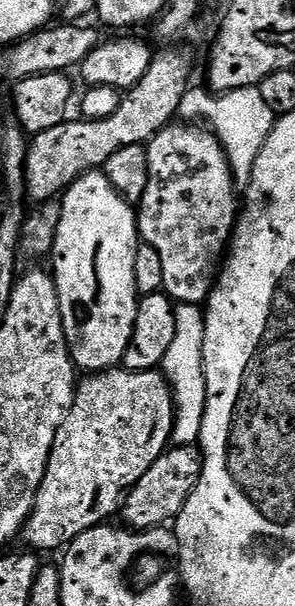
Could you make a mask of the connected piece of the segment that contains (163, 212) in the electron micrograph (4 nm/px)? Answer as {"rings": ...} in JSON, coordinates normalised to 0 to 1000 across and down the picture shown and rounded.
{"rings":[[[631,200],[580,201],[553,216],[532,216],[492,246],[502,302],[461,342],[478,399],[529,411],[549,446],[549,480],[593,502],[695,502],[814,353],[780,264],[719,216]]]}

